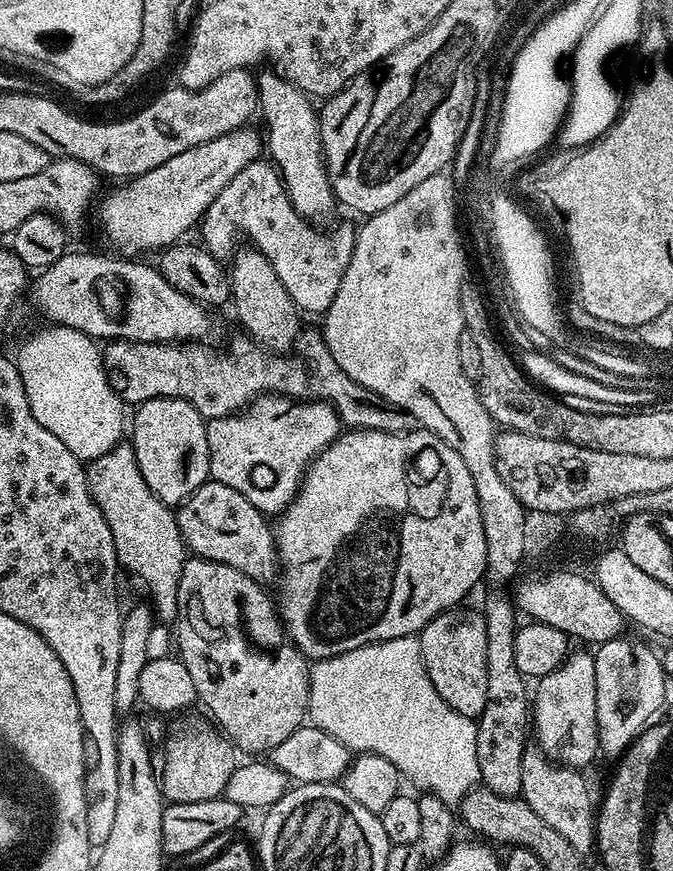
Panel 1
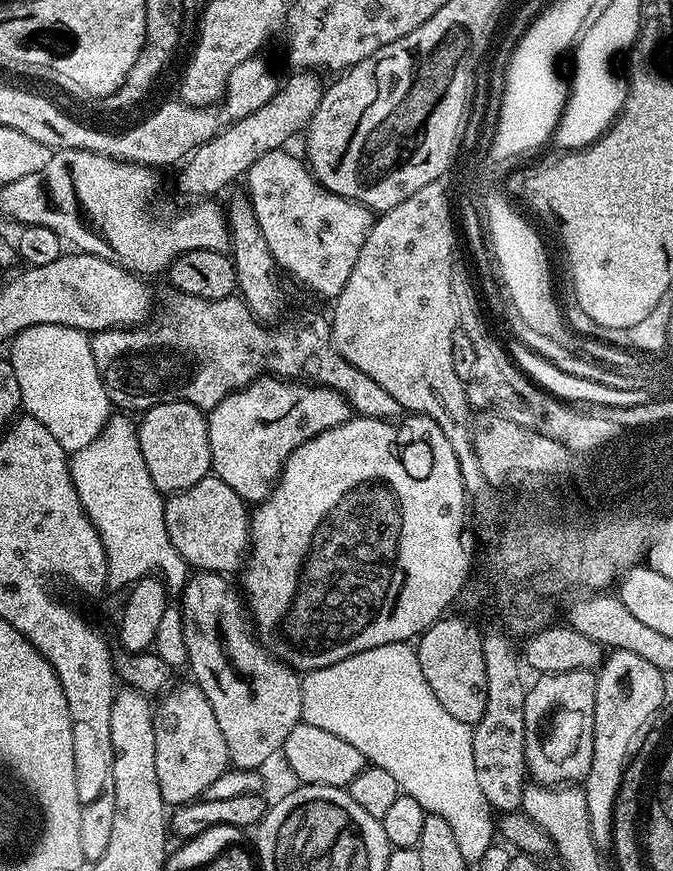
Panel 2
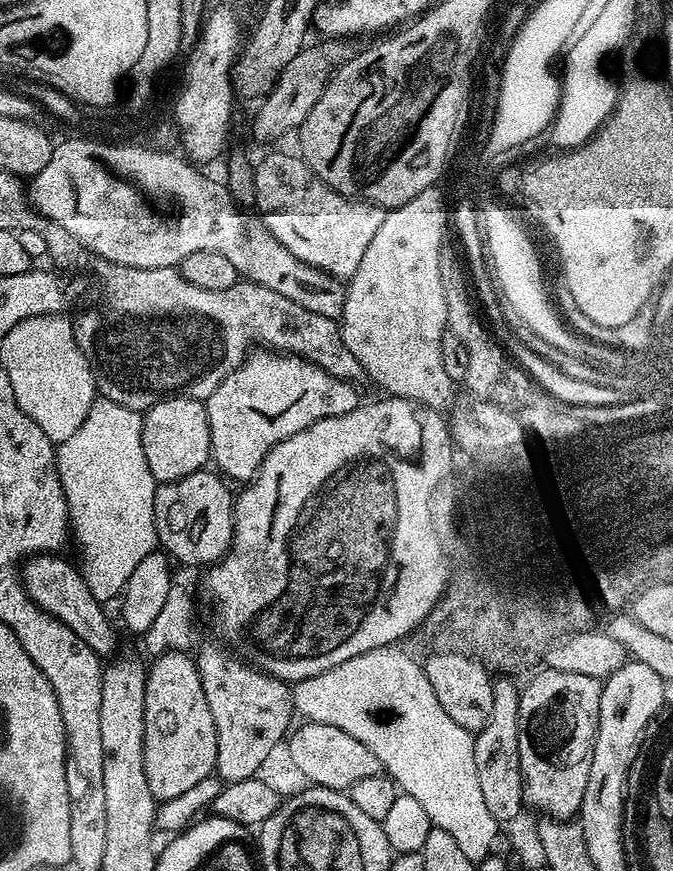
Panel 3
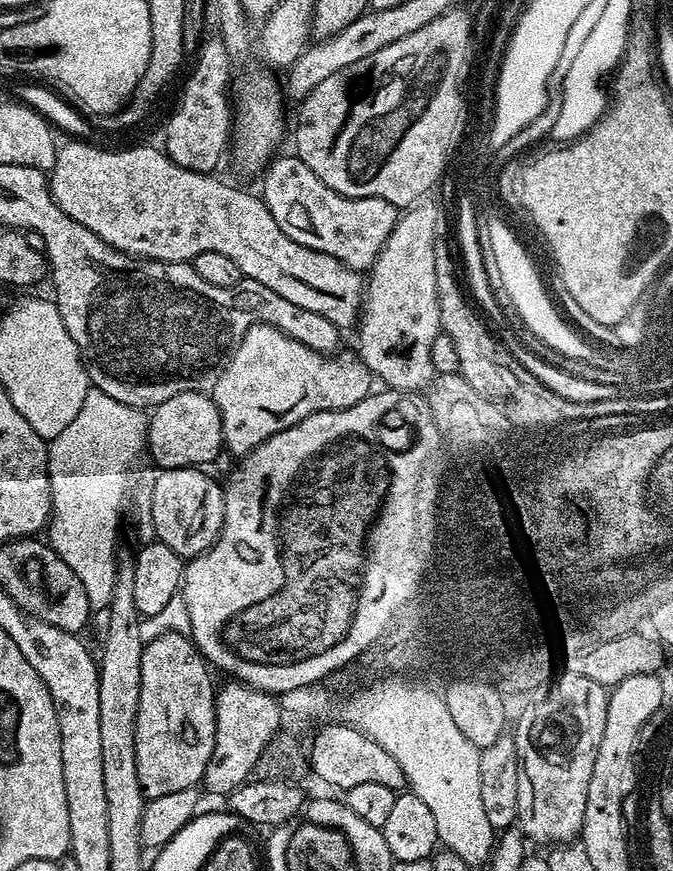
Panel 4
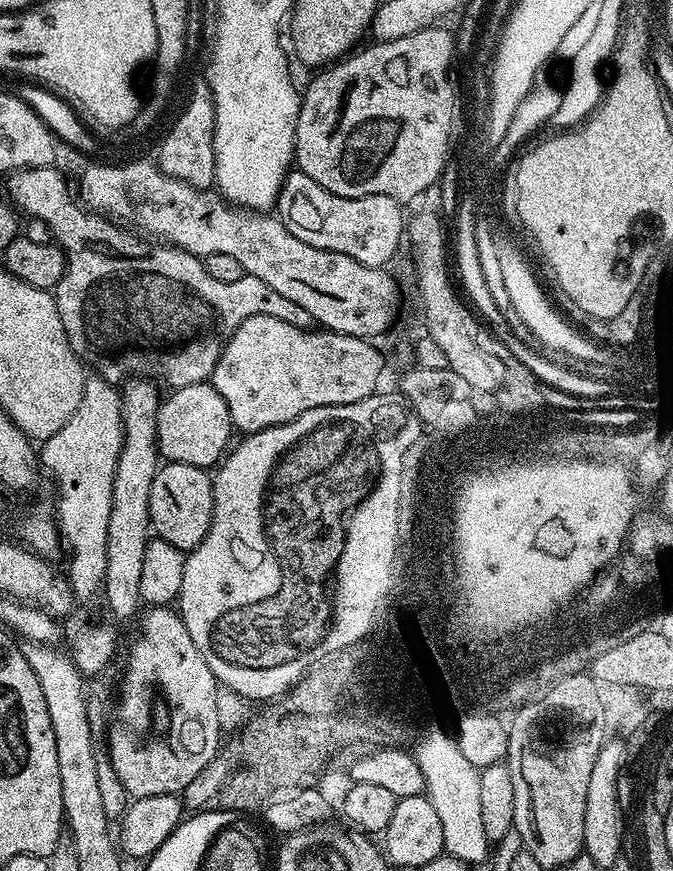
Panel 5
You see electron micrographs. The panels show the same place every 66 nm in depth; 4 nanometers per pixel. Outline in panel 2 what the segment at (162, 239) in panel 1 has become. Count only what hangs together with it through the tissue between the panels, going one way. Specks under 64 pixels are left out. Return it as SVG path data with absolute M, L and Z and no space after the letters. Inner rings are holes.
M296 70L288 81L277 87L274 98L262 106L262 110L254 110L254 114L246 114L229 128L210 138L207 144L194 149L191 156L183 161L180 172L180 188L188 198L212 198L223 190L227 184L235 185L238 176L243 177L262 154L270 154L283 149L284 144L295 132L303 133L312 120L314 110L318 110L318 102L322 95L321 77L314 72Z

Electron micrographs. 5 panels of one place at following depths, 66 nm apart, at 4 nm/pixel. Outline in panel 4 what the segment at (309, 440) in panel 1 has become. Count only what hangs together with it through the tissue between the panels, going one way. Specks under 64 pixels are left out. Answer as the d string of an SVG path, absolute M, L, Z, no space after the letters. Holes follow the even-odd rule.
M252 324L210 393L222 418L224 448L243 458L266 438L310 414L342 410L362 402L373 391L374 377L359 355L340 355L310 350L310 346L269 324Z

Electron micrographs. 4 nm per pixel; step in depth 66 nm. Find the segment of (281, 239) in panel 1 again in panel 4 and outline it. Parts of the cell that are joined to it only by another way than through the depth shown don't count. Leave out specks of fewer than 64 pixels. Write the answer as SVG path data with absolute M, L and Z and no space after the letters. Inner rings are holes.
M279 156L267 165L263 173L262 199L274 222L278 222L294 242L310 250L330 254L330 258L338 258L338 262L348 268L371 269L386 238L394 230L398 210L382 198L354 198L338 194L330 190L330 186L326 186L326 182L322 182L322 178L318 178L318 174L314 174L314 170L310 170L299 156Z

